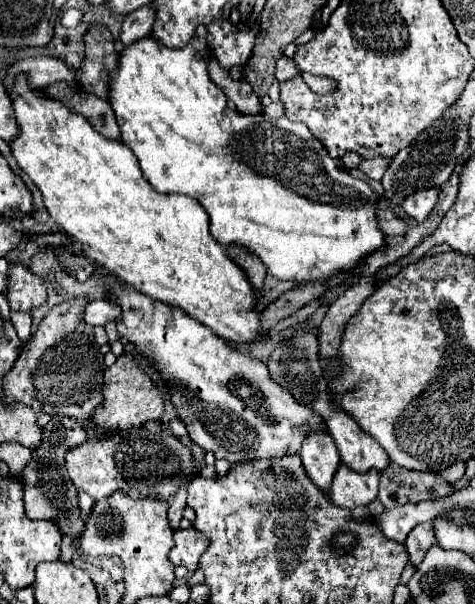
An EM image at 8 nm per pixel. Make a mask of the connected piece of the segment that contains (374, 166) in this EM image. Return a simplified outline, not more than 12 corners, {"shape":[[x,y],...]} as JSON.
{"shape":[[390,159],[360,161],[358,169],[380,181]]}

